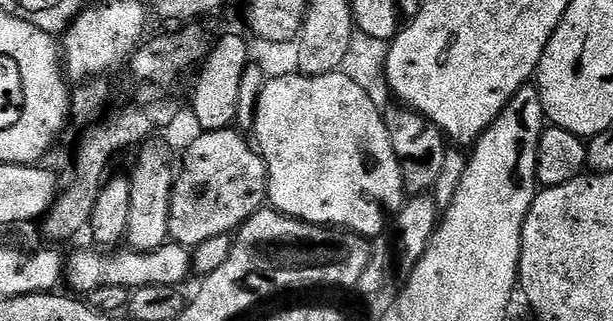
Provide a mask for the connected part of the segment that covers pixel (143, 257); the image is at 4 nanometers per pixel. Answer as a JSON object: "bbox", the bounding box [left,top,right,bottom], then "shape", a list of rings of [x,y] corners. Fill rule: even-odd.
{"bbox":[67,241,193,293],"shape":[[[166,241],[158,251],[135,251],[132,249],[113,249],[106,253],[101,249],[77,251],[67,259],[67,283],[77,293],[86,293],[100,286],[136,289],[147,285],[171,285],[181,287],[184,279],[191,275],[193,256],[190,248],[181,247]],[[77,290],[77,291],[76,291]]]}

